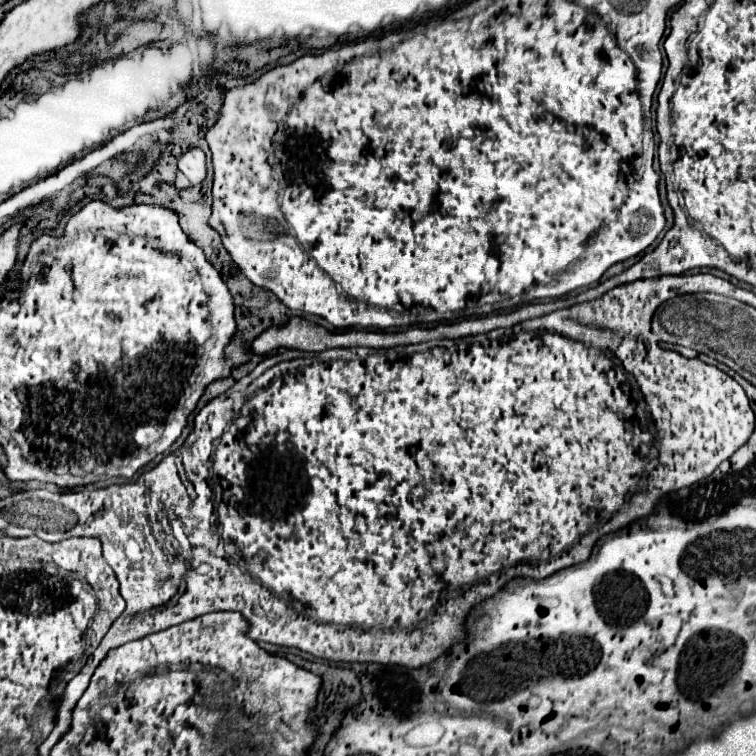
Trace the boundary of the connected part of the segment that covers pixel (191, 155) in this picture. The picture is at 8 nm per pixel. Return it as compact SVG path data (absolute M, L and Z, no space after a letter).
M188 148L182 156L178 156L178 170L194 184L200 186L206 176L206 156L200 148Z

